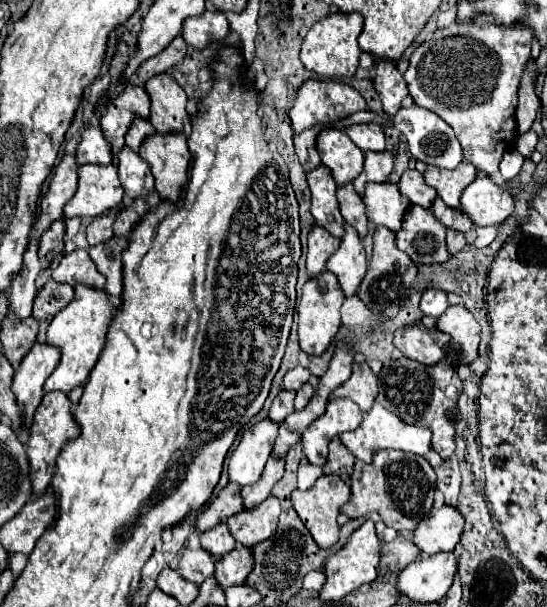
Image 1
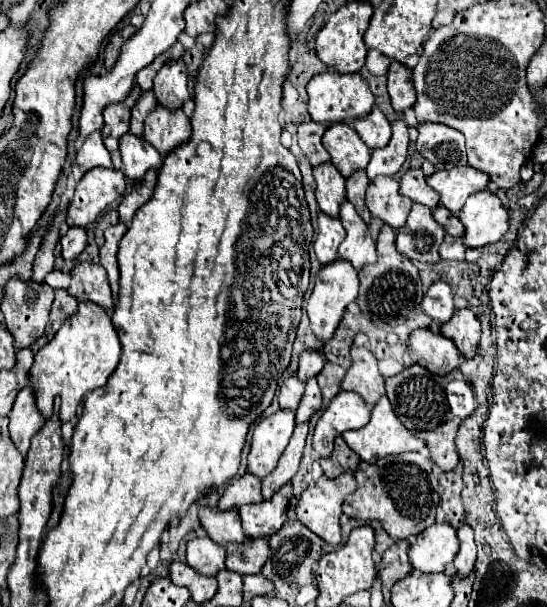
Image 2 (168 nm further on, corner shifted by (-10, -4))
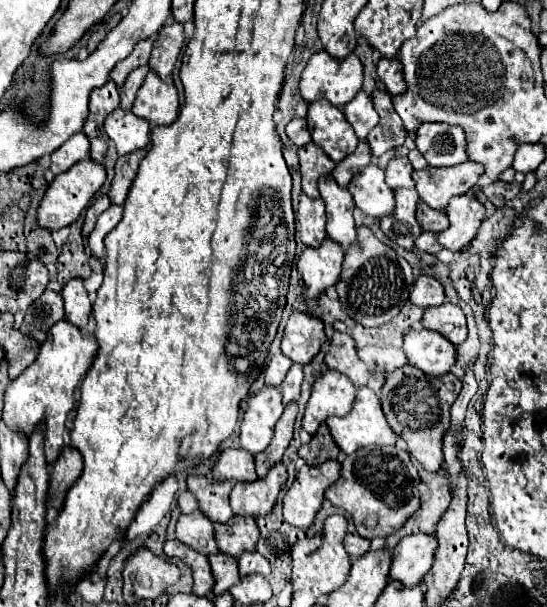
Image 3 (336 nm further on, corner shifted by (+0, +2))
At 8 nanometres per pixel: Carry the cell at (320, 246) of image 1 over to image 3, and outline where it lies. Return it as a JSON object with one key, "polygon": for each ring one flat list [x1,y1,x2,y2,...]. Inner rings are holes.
{"polygon":[[307,195,299,197,299,211,297,211,297,229,301,235,301,241,307,247,319,247,325,233,325,205,321,199,309,199]]}

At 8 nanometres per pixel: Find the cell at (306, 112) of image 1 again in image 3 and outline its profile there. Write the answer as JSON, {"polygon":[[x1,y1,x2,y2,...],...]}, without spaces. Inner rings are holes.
{"polygon":[[319,51,309,59,309,63,301,75,299,93,307,103,327,99,335,107,345,107,361,91,361,85,363,85,363,65,353,53,345,61,337,61,329,53]]}

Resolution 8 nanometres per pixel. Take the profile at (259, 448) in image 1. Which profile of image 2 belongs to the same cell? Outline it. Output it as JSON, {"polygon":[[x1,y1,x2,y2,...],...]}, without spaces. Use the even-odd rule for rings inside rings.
{"polygon":[[279,409,271,417,263,417,257,421,253,429,253,441,249,451,249,471,257,477,269,475,281,453,285,451,291,433,295,427,295,411,283,411]]}

